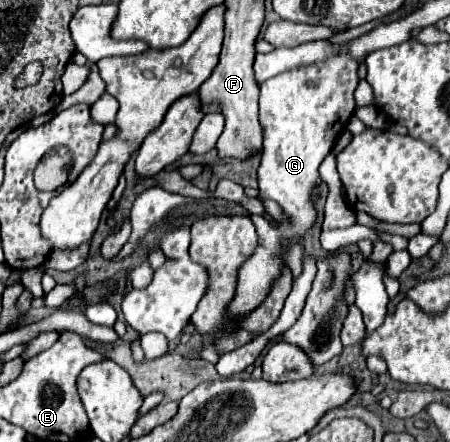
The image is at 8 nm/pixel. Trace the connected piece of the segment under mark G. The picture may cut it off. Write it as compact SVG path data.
M334 54L334 58L326 58L326 62L318 62L318 66L302 66L262 82L260 122L266 136L258 168L258 192L260 196L278 202L286 220L274 220L266 234L262 234L262 216L254 216L258 246L254 254L238 268L236 294L222 326L212 332L214 338L236 332L244 314L250 314L266 300L276 278L282 276L282 270L288 266L284 258L284 250L288 246L286 242L304 238L304 234L314 226L316 208L312 196L322 182L318 168L354 114L354 90L358 82L358 62L354 62L354 58L346 58L346 54Z

